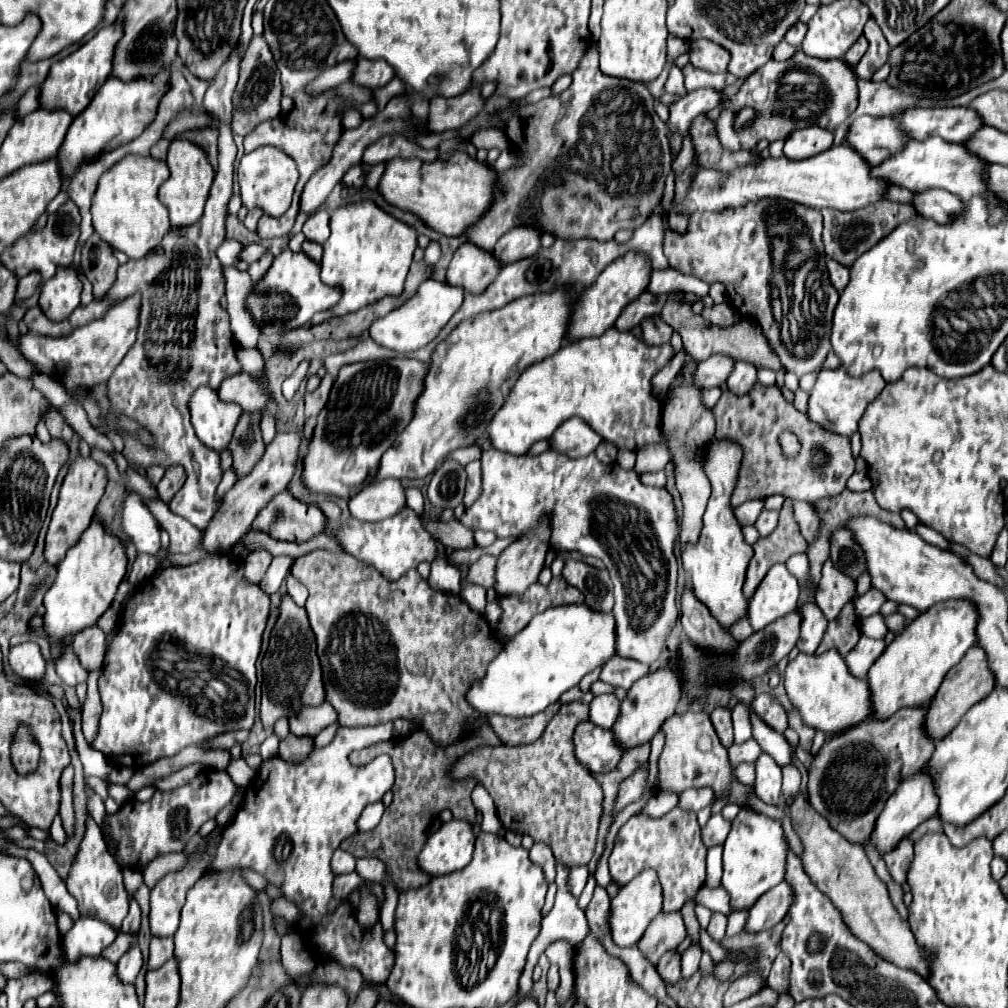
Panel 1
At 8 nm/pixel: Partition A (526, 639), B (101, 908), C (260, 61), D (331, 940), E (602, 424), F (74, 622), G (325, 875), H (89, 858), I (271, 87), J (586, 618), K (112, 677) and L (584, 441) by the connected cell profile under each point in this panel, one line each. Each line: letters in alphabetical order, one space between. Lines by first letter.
A J
B H
C I
D G
E
F
K
L

